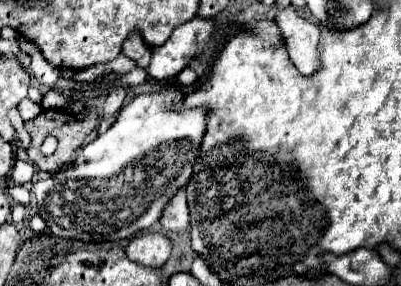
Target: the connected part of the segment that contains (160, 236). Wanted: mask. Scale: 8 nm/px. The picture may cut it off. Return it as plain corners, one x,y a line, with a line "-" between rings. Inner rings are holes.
140,233
126,247
128,257
134,263
144,263
146,267
162,267
172,251
172,239
164,233

